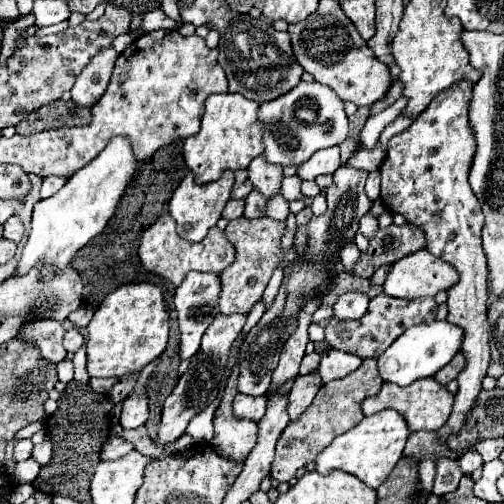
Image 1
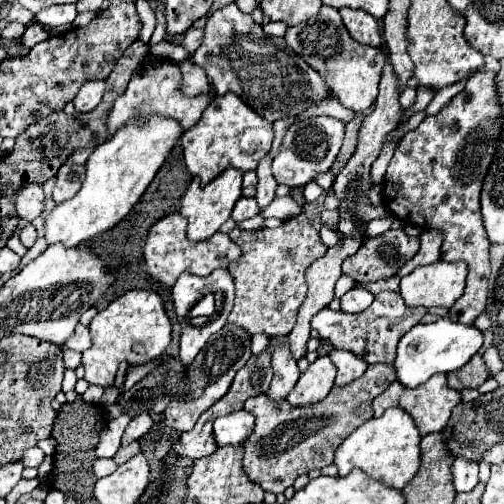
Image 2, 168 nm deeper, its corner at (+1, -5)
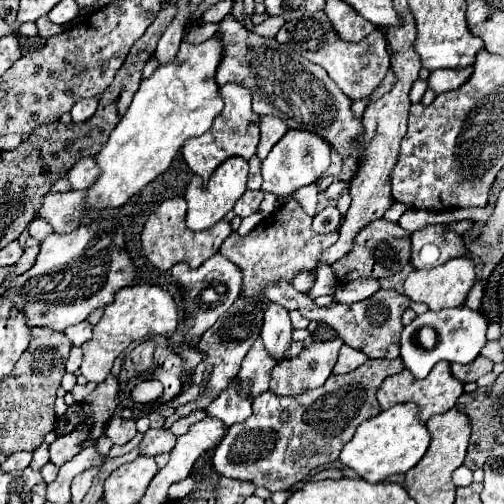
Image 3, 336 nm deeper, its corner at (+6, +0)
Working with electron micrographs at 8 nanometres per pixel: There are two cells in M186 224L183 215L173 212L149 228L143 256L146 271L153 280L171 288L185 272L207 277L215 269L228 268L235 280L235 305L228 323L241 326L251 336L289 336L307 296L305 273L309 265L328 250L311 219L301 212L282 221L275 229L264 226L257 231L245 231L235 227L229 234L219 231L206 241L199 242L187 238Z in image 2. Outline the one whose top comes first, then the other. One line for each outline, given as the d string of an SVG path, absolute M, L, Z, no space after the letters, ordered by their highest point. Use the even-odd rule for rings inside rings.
M173 212L159 219L149 228L143 256L146 271L153 280L172 287L183 273L191 273L198 277L207 277L215 269L226 269L232 261L237 261L241 255L239 245L229 238L227 233L219 231L206 241L193 242L186 235L186 219L178 212Z
M301 212L282 221L275 229L264 226L257 231L245 231L235 227L228 235L231 241L239 245L241 251L237 261L232 261L228 268L235 280L235 305L228 317L228 323L241 326L251 336L289 336L297 322L301 304L307 296L305 273L309 265L328 250L321 242L313 222Z

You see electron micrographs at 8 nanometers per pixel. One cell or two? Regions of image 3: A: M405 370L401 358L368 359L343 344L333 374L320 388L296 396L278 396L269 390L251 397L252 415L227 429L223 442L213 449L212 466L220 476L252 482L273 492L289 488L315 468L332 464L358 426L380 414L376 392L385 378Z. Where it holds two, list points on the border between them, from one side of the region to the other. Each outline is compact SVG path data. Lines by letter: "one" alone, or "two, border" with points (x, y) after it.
A: two, border (368, 359), (346, 373), (333, 374)

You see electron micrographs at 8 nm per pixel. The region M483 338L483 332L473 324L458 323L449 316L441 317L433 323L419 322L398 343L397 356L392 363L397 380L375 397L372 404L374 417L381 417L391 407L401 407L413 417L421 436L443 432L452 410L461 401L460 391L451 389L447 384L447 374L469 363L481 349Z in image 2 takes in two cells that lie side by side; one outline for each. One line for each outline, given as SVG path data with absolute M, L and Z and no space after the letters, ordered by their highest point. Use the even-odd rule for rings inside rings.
M441 317L433 323L418 323L401 337L394 372L397 372L398 383L404 387L415 388L426 383L438 374L449 374L469 363L469 360L481 349L484 343L483 332L473 324L466 325Z
M438 374L423 383L419 387L409 388L402 386L398 380L393 381L386 391L375 397L372 404L374 417L381 417L387 409L391 407L401 407L405 409L415 421L419 434L421 436L429 435L429 433L443 432L443 428L447 426L452 410L461 401L460 391L451 389L447 384L447 374Z

